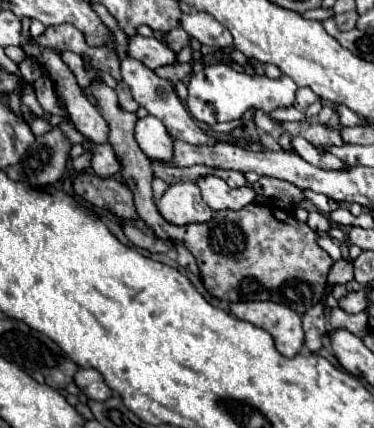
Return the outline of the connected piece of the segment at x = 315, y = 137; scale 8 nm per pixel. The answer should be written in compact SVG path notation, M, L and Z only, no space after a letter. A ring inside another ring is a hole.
M281 122L281 130L289 132L291 136L305 136L309 142L317 144L317 148L325 150L327 144L337 144L341 146L341 124L337 126L321 126L321 124L311 124L311 122Z

